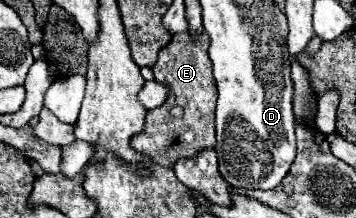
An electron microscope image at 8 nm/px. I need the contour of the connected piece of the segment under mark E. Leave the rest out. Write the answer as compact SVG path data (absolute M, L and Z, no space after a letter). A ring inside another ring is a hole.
M187 32L175 34L171 44L167 44L167 48L159 52L159 60L153 66L155 80L167 84L171 92L163 106L147 112L147 132L143 132L143 136L135 136L131 144L135 144L135 150L147 152L155 160L155 164L163 164L165 168L173 168L179 158L191 158L203 150L215 148L217 88L207 48L209 36L205 32L201 36L191 36ZM173 106L183 106L181 118L173 118L169 114Z

